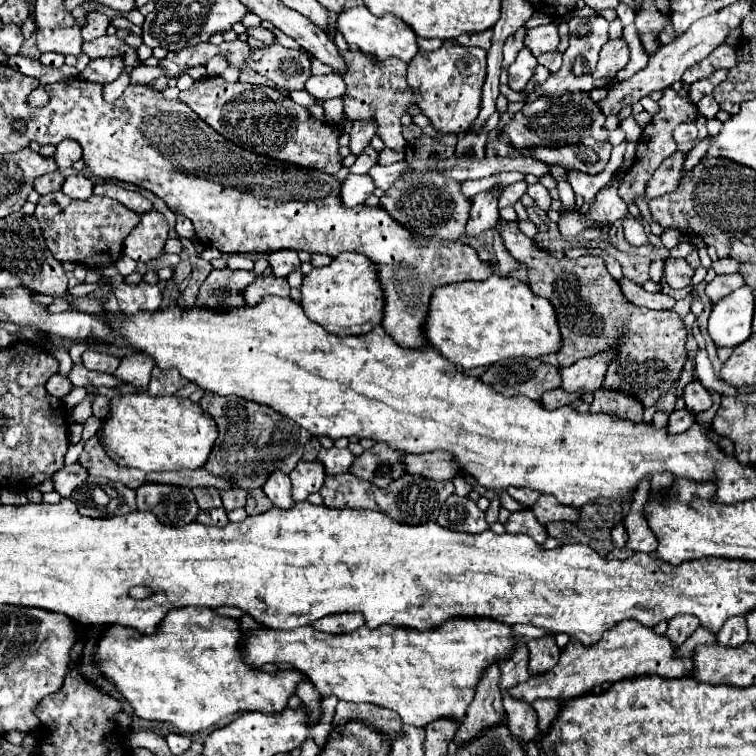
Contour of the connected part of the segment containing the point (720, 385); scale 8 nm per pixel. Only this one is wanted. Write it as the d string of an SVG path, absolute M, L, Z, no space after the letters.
M698 349L696 353L696 375L700 379L700 383L706 387L706 389L712 389L720 395L736 395L736 387L728 385L726 381L720 381L716 375L714 375L714 369L710 365L710 359L708 359L708 353L706 349Z

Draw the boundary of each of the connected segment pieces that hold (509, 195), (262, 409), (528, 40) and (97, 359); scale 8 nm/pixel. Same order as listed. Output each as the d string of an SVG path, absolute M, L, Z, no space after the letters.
M520 181L520 183L504 187L504 193L502 193L500 201L498 201L498 207L502 209L502 207L508 207L508 205L514 205L516 201L520 201L520 197L526 193L526 187L528 187L526 181Z
M204 393L204 397L200 399L200 407L216 419L220 431L206 469L218 477L228 479L232 485L244 491L262 487L272 469L290 473L302 459L304 443L312 439L312 435L292 419L280 415L268 405L260 405L248 399Z
M554 23L540 25L526 31L524 45L535 57L546 52L556 51L560 42L558 27Z
M86 349L84 355L82 355L82 363L86 369L92 369L92 371L102 371L102 373L114 373L120 365L120 359L110 355L110 353L104 353L104 351L98 351L98 349Z

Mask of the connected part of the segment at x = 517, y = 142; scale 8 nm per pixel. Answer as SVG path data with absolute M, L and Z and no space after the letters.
M574 93L574 95L562 95L562 97L544 97L534 103L526 103L502 129L510 143L514 147L562 147L578 143L582 137L594 137L600 141L608 139L608 131L604 129L606 117L600 115L600 109L596 103L588 97L588 93Z

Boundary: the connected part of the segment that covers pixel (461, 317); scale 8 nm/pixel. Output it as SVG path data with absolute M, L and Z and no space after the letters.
M492 275L484 281L464 281L436 289L426 323L428 341L454 365L488 367L510 357L540 357L562 347L554 305L532 293L528 283Z

